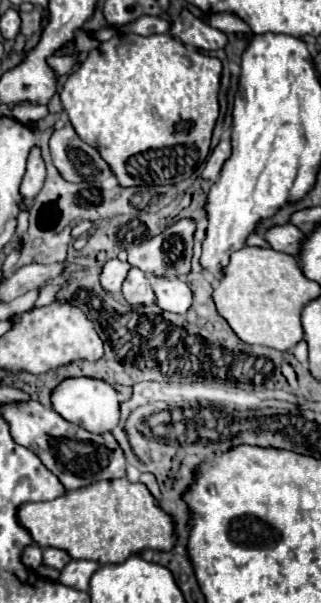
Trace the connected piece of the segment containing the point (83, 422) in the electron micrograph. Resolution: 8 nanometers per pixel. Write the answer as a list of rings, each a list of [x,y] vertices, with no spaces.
[[[69,378],[65,380],[63,384],[59,384],[55,390],[53,390],[53,396],[51,396],[51,402],[53,402],[53,408],[57,414],[61,414],[67,422],[71,424],[77,424],[89,432],[111,432],[117,424],[119,424],[119,396],[117,392],[101,382],[101,380],[95,380],[95,378]]]

